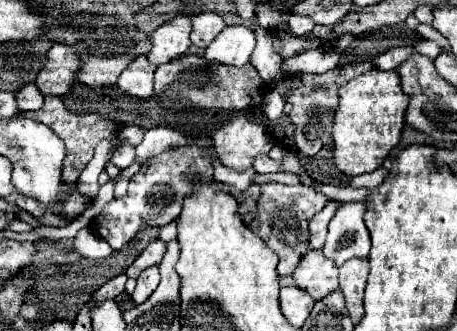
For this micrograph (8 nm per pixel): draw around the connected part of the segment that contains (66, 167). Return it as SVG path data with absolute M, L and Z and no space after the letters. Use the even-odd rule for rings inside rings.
M53 96L45 98L45 104L43 104L41 110L37 110L37 112L21 112L21 114L49 126L65 142L65 160L63 160L63 174L61 174L61 180L65 184L77 182L81 170L91 162L95 146L105 138L109 140L109 136L113 136L113 132L121 130L121 126L117 126L111 120L105 120L99 114L73 114L73 112L65 110L65 106L63 106L63 102L59 98L53 98Z

